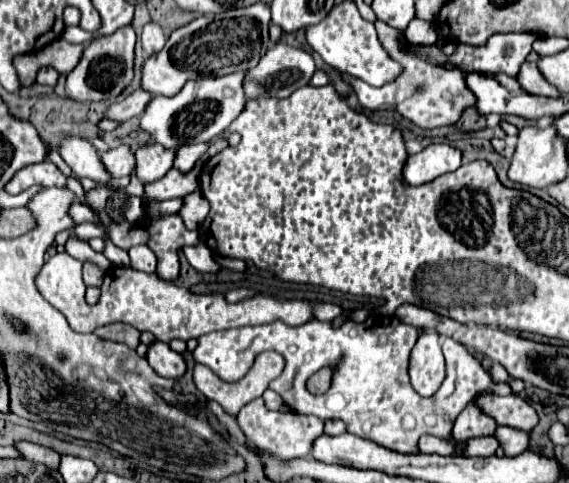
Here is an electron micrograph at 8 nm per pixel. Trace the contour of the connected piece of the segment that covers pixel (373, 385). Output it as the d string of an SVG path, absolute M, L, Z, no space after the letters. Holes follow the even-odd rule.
M367 317L363 323L347 319L337 329L331 321L311 319L303 325L291 327L277 319L265 325L245 325L207 333L197 339L199 343L193 351L193 359L207 365L223 381L237 381L247 373L255 355L273 349L287 359L287 367L279 379L269 383L269 389L279 393L291 411L315 415L319 419L341 419L347 425L347 431L357 437L375 441L377 445L399 453L415 453L417 439L425 433L449 439L455 417L479 391L491 391L502 396L512 393L507 383L489 381L489 375L465 345L447 339L447 379L437 391L437 397L419 397L417 391L411 389L407 373L409 353L417 343L417 337L419 331L413 325L401 323L397 317ZM323 367L333 369L331 387L325 395L311 395L305 381Z

